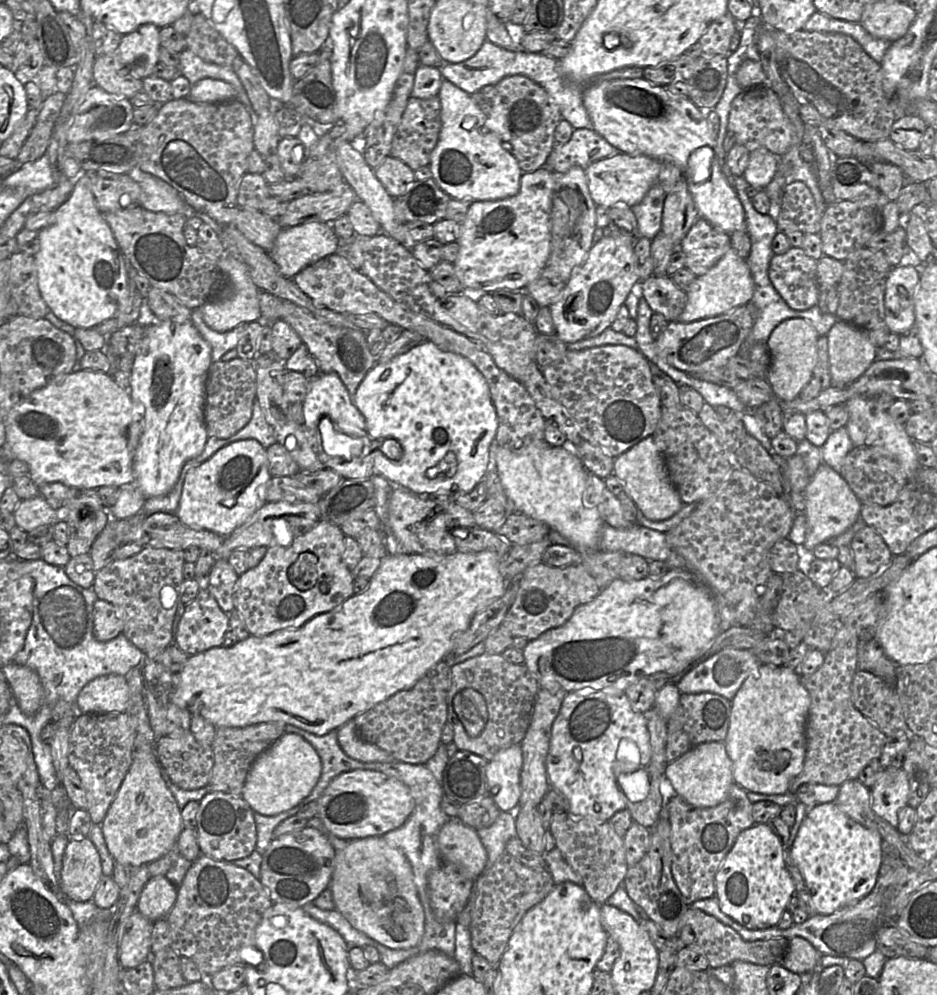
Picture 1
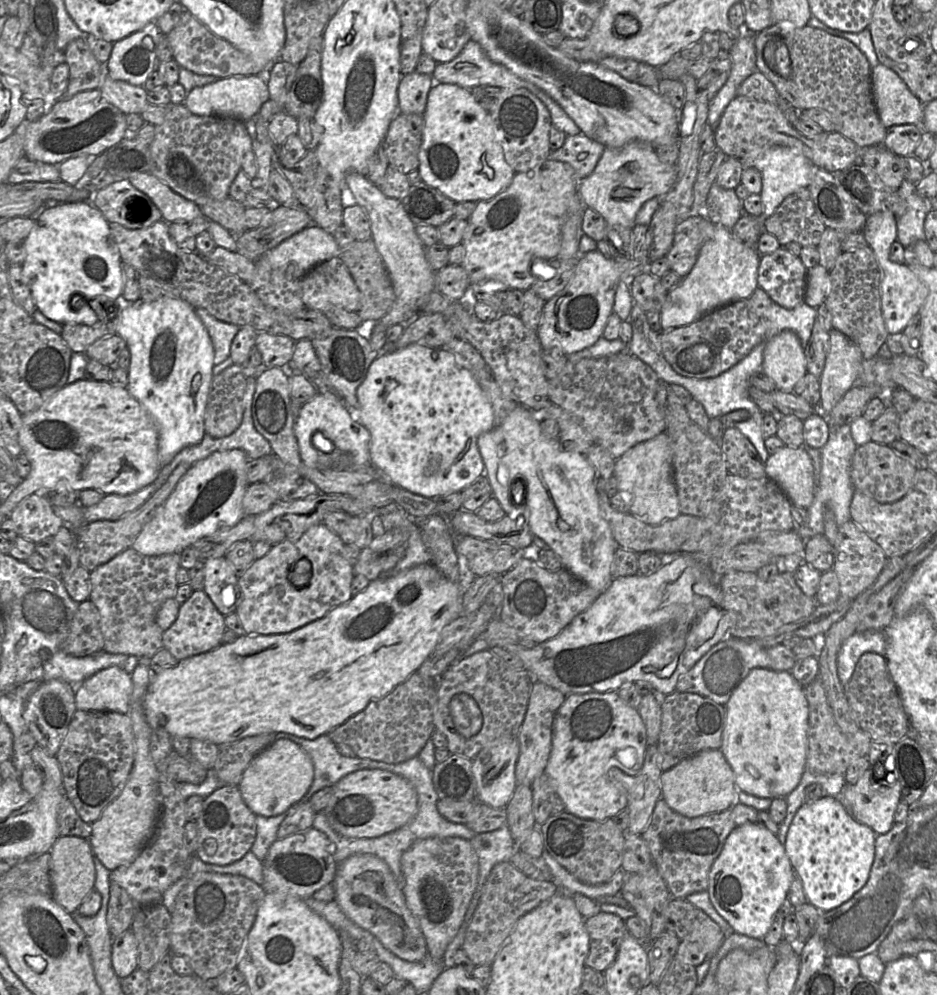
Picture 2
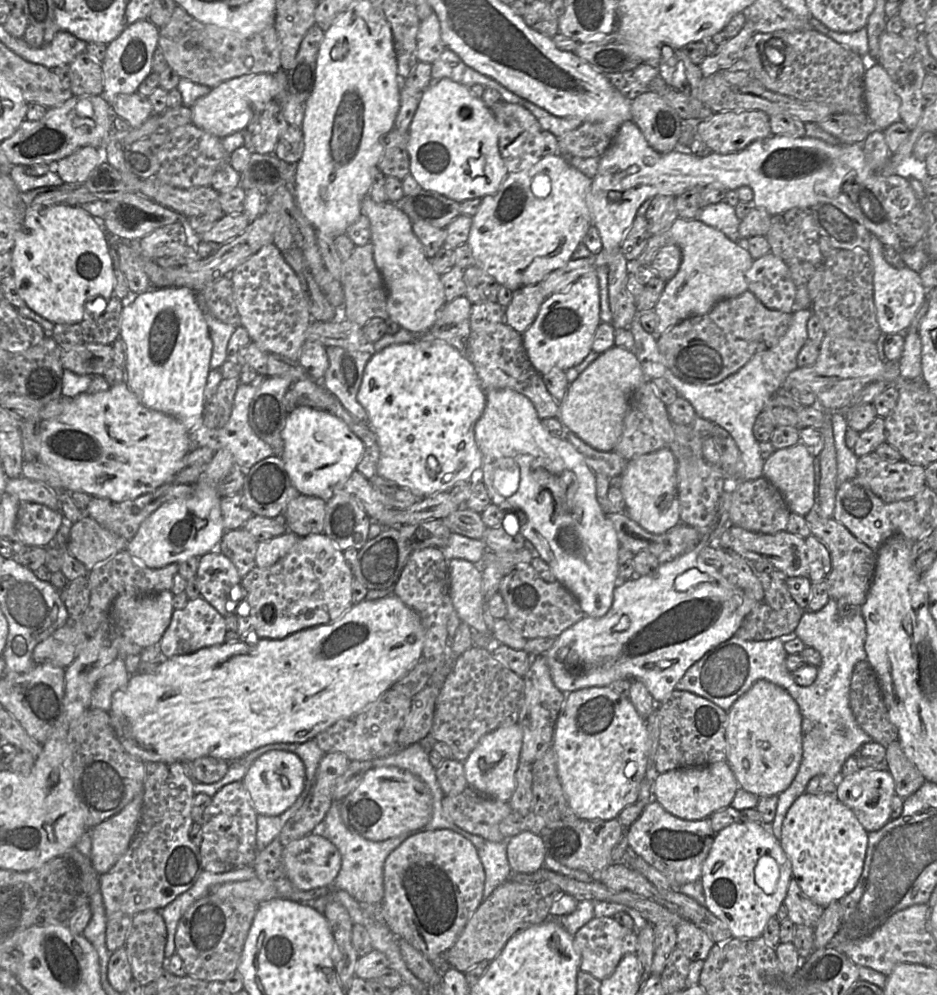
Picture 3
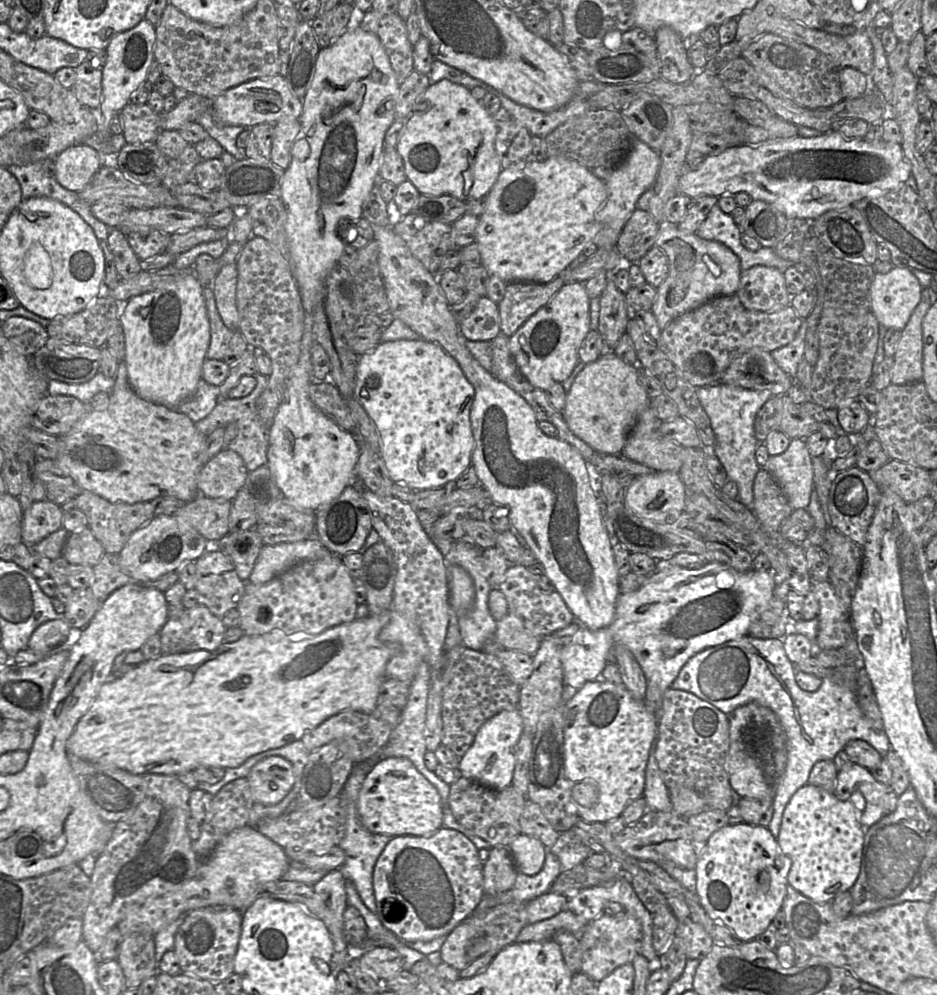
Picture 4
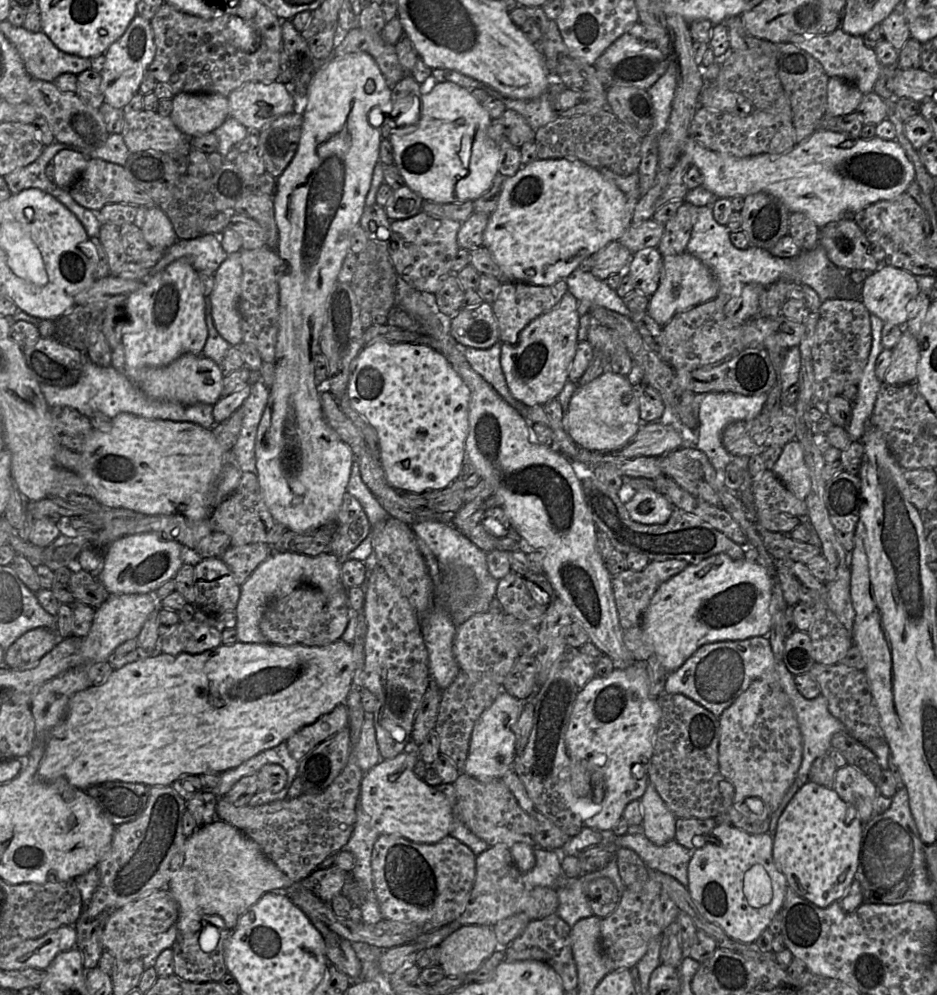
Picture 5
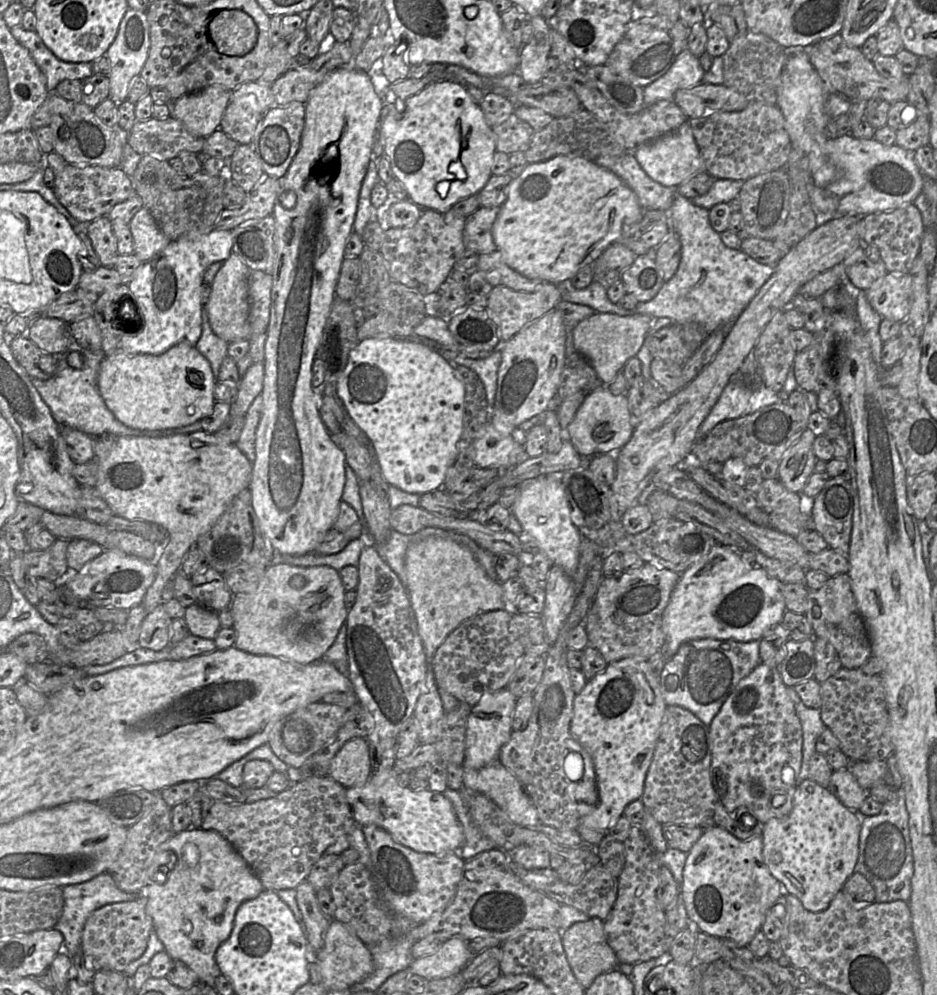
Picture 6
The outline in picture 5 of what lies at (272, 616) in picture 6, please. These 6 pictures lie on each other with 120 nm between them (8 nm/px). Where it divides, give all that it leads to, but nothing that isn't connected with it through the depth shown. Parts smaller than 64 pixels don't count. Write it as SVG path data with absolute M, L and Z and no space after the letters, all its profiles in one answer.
M276 552L262 562L240 585L240 596L235 608L237 622L237 641L243 643L267 643L260 630L260 622L267 607L302 585L309 585L320 589L326 594L334 594L346 590L341 580L341 561L330 552L316 556L308 556L293 552Z

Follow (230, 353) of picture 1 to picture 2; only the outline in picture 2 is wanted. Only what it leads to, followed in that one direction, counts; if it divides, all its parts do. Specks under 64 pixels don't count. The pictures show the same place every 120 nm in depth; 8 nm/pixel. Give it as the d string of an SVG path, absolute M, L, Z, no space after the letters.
M195 308L195 312L205 326L214 347L212 374L216 376L233 364L230 358L230 348L240 327L217 320L203 308Z

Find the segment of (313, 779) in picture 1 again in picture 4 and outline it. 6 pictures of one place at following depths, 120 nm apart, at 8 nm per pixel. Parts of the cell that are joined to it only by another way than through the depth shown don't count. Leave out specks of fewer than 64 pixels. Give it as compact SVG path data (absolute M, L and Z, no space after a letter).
M270 756L252 767L247 776L255 802L275 805L291 791L295 778L290 761Z

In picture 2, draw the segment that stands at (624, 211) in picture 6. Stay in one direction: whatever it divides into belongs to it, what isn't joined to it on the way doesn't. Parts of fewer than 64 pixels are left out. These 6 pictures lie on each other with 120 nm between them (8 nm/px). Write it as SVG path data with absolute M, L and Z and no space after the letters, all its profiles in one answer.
M546 159L528 172L516 173L509 186L489 200L478 201L467 220L462 244L465 257L461 264L470 284L498 280L509 289L527 290L536 276L534 266L557 258L561 247L561 228L570 206L578 195L579 181L572 167L564 162Z

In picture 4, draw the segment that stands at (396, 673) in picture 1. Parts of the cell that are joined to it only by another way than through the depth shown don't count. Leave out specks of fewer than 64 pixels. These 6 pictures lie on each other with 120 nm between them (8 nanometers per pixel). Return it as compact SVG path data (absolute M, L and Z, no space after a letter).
M386 609L378 614L369 614L366 617L354 619L351 622L344 623L341 625L334 626L332 628L329 628L325 630L324 632L312 636L309 638L304 638L299 641L291 641L288 640L287 635L285 635L280 630L274 630L271 633L261 635L261 636L242 636L241 639L238 639L235 642L232 643L222 643L217 649L214 651L207 651L207 650L197 650L194 652L187 652L184 654L172 654L172 655L161 655L159 658L147 660L141 663L140 665L136 666L132 671L125 674L124 676L117 678L117 679L109 679L106 681L101 688L99 689L99 692L97 696L95 697L94 701L92 702L91 706L87 710L87 712L80 718L78 721L73 733L68 738L66 742L66 749L67 753L73 754L79 758L88 760L93 763L99 763L105 766L113 766L125 771L128 771L132 774L141 775L144 773L154 773L154 774L164 774L164 775L175 775L178 776L184 772L187 771L194 771L199 766L213 766L213 767L221 767L221 768L236 768L243 764L245 760L247 760L249 757L259 754L261 752L265 752L270 749L279 748L282 746L285 746L289 743L293 743L295 741L301 740L303 735L320 725L322 722L330 718L331 716L338 714L340 712L344 711L357 711L357 712L363 712L363 713L372 713L375 708L377 707L377 699L378 699L378 693L379 689L382 685L382 683L386 680L385 679L385 668L388 661L397 653L399 650L399 646L396 644L385 644L379 639L379 634L383 627L385 627L391 618L391 610Z

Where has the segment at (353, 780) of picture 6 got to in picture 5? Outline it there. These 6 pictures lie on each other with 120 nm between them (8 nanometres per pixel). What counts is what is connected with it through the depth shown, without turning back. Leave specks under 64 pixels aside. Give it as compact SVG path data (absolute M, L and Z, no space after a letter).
M365 712L364 714L364 724L360 738L354 747L354 752L357 758L357 764L364 773L378 765L379 762L384 761L379 752L374 718L371 712Z

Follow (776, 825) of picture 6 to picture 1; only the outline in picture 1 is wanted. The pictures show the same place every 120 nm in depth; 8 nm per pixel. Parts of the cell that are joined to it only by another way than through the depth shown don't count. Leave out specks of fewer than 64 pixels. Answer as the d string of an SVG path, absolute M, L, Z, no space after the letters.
M835 803L818 804L805 816L790 848L790 859L798 867L805 882L805 889L819 915L830 915L854 904L874 888L883 861L882 838L842 812Z

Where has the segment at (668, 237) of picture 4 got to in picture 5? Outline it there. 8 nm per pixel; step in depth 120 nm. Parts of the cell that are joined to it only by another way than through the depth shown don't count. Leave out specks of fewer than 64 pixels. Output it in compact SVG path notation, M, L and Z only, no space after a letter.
M685 251L663 257L663 272L656 292L650 297L648 314L661 326L665 326L676 314L703 304L719 294L716 278L698 258Z

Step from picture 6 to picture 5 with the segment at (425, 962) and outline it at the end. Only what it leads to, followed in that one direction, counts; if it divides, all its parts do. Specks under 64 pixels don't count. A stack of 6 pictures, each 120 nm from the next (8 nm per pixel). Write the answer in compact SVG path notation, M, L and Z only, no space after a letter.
M463 925L438 946L440 965L446 976L475 973L498 948L493 927Z

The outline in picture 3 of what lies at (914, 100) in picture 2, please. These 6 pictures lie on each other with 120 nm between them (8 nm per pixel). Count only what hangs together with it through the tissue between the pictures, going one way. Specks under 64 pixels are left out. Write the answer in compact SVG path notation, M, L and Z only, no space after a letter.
M877 62L864 75L864 100L867 116L876 130L884 131L900 121L900 99L886 70Z

